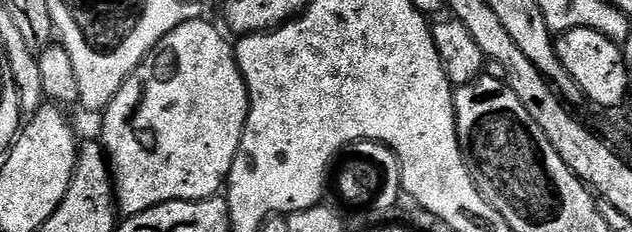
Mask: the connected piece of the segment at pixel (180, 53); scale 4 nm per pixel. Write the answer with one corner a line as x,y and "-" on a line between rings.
208,20
188,21
179,24
171,33
156,46
151,56
145,58
137,70
130,74
125,82
114,94
108,106
103,111
105,119
101,122
100,141
105,147
111,167
111,177
115,187
115,202
122,215
138,214
152,206
158,206
164,202
198,202
204,198
214,197
217,190
226,185
229,173
233,167
235,156
241,147
241,137
245,131
245,121
249,115
249,90
245,86
245,77
237,63
237,55
234,47
212,26

